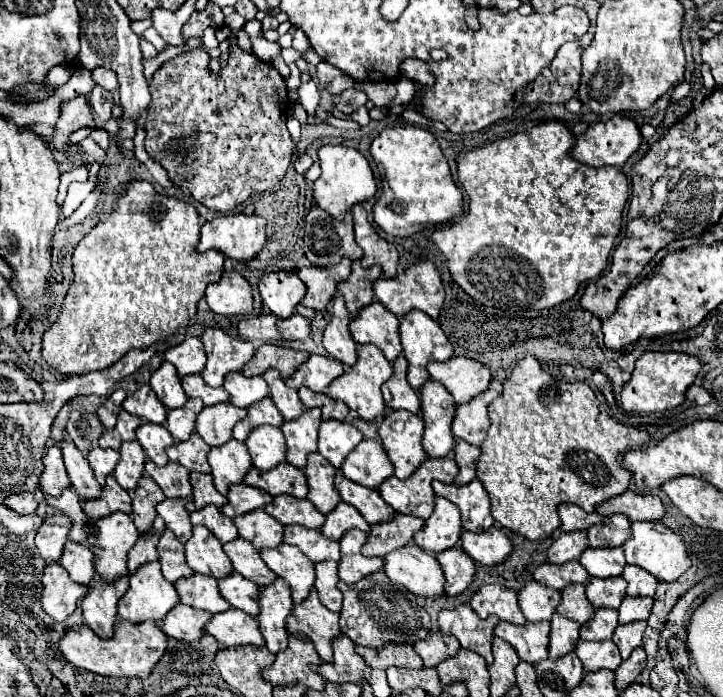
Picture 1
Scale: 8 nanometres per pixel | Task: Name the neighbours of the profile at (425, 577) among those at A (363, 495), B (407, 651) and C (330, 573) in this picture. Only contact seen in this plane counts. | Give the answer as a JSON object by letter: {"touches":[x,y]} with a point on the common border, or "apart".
{"A":"apart","B":"apart","C":"apart"}

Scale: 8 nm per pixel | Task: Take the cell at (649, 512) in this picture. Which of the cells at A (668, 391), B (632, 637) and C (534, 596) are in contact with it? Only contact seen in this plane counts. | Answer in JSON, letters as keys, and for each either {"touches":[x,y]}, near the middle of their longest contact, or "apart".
{"A":"apart","B":"apart","C":"apart"}

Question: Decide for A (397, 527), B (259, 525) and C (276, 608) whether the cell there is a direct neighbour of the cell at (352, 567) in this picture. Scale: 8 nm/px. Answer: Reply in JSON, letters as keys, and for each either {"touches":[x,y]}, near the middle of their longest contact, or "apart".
{"A":{"touches":[364,554]},"B":"apart","C":"apart"}

